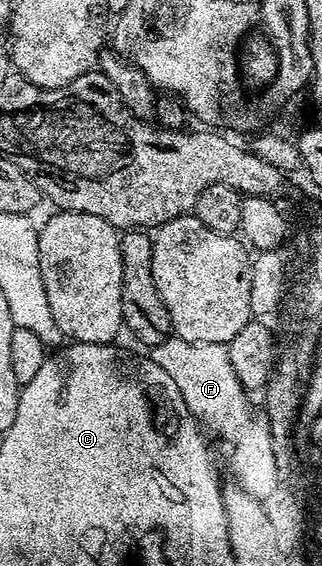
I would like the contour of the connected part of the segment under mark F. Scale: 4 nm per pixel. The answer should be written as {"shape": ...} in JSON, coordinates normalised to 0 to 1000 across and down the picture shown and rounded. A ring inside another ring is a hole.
{"shape":[[[534,592],[512,604],[478,610],[466,617],[463,633],[488,640],[488,647],[525,661],[525,668],[537,668],[596,737],[621,751],[655,749],[649,756],[658,765],[705,772],[714,779],[714,786],[730,792],[727,834],[752,846],[755,859],[764,857],[780,869],[814,869],[817,862],[829,862],[845,841],[842,799],[826,790],[829,767],[814,758],[789,763],[780,756],[776,730],[742,693],[742,670],[711,640],[705,610],[602,608]],[[755,784],[767,784],[770,792],[758,792]]]}

